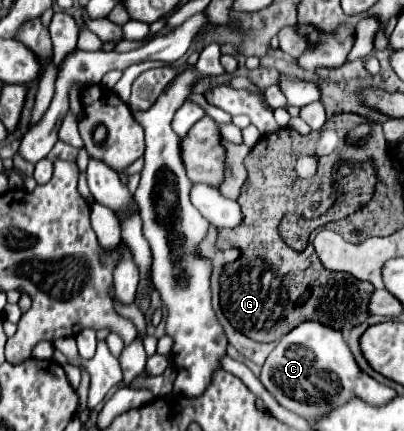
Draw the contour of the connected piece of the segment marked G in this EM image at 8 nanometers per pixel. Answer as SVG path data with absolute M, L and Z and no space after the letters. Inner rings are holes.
M277 129L275 133L265 133L259 143L251 149L251 153L247 155L245 161L245 169L247 169L247 181L237 197L241 209L243 209L243 221L241 225L237 225L235 229L217 229L217 247L237 247L241 251L241 257L233 263L227 263L221 279L219 279L219 303L221 309L225 313L225 317L229 319L229 323L243 335L247 335L249 339L257 341L257 343L269 343L269 341L277 341L281 339L287 331L291 331L295 325L315 319L323 325L329 325L333 329L351 329L353 325L359 325L367 319L367 303L369 303L369 295L373 293L373 285L367 281L357 281L351 275L345 273L335 273L325 269L317 255L313 245L309 243L305 251L295 253L293 249L289 249L283 239L279 237L279 221L283 219L283 215L295 213L299 211L301 215L307 213L305 217L309 217L311 213L323 215L323 211L327 211L331 207L331 203L335 201L335 189L333 189L333 181L331 181L331 167L335 161L341 159L341 151L337 149L337 153L321 157L319 161L319 169L317 175L313 179L301 179L295 171L295 163L299 159L299 155L315 155L315 139L317 139L317 131L311 131L309 135L301 135L293 129ZM303 291L309 291L309 299L305 303L299 305L299 295Z

